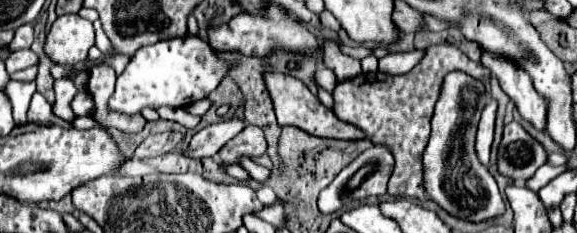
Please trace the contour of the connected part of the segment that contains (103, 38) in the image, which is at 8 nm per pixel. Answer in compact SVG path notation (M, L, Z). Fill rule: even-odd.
M96 20L94 22L94 30L96 30L96 46L106 54L106 52L110 52L110 48L112 48L112 44L110 44L110 40L108 40L108 36L106 36L106 32L104 32L104 28L102 28L102 22L100 20Z

